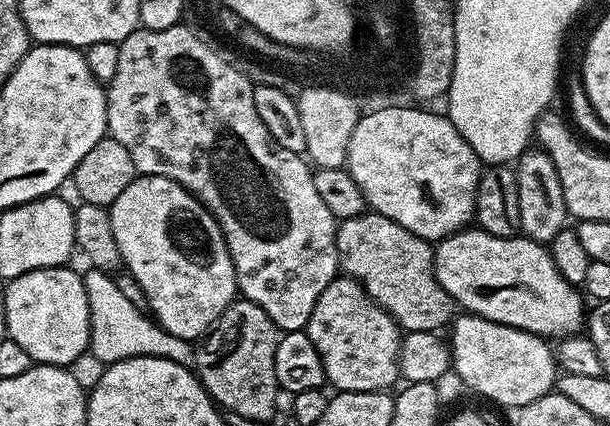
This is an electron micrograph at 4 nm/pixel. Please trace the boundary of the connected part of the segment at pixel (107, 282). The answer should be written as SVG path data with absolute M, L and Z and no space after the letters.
M90 272L84 278L88 292L88 308L90 309L90 349L91 355L102 361L102 364L128 360L132 356L160 356L168 360L176 360L180 364L190 366L194 361L195 347L191 339L172 336L163 326L158 325L149 313L142 313L131 301L127 300L119 289L116 288L113 277L106 272Z

